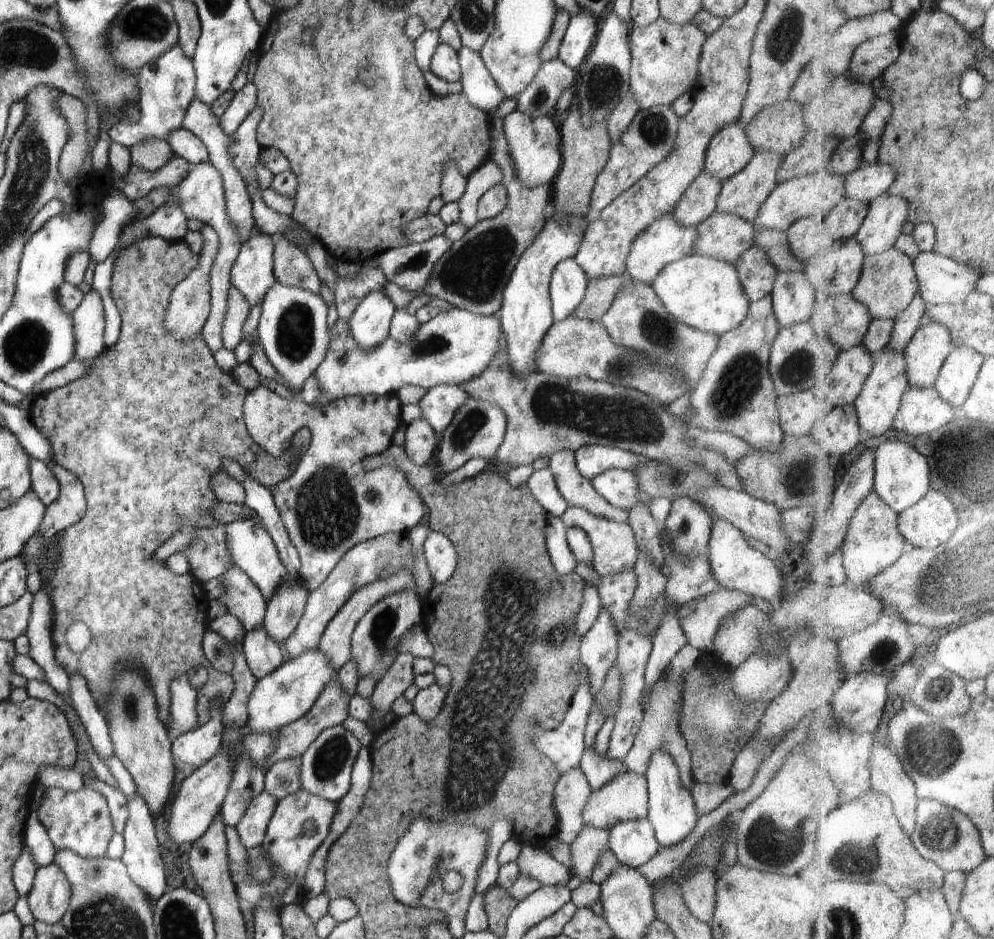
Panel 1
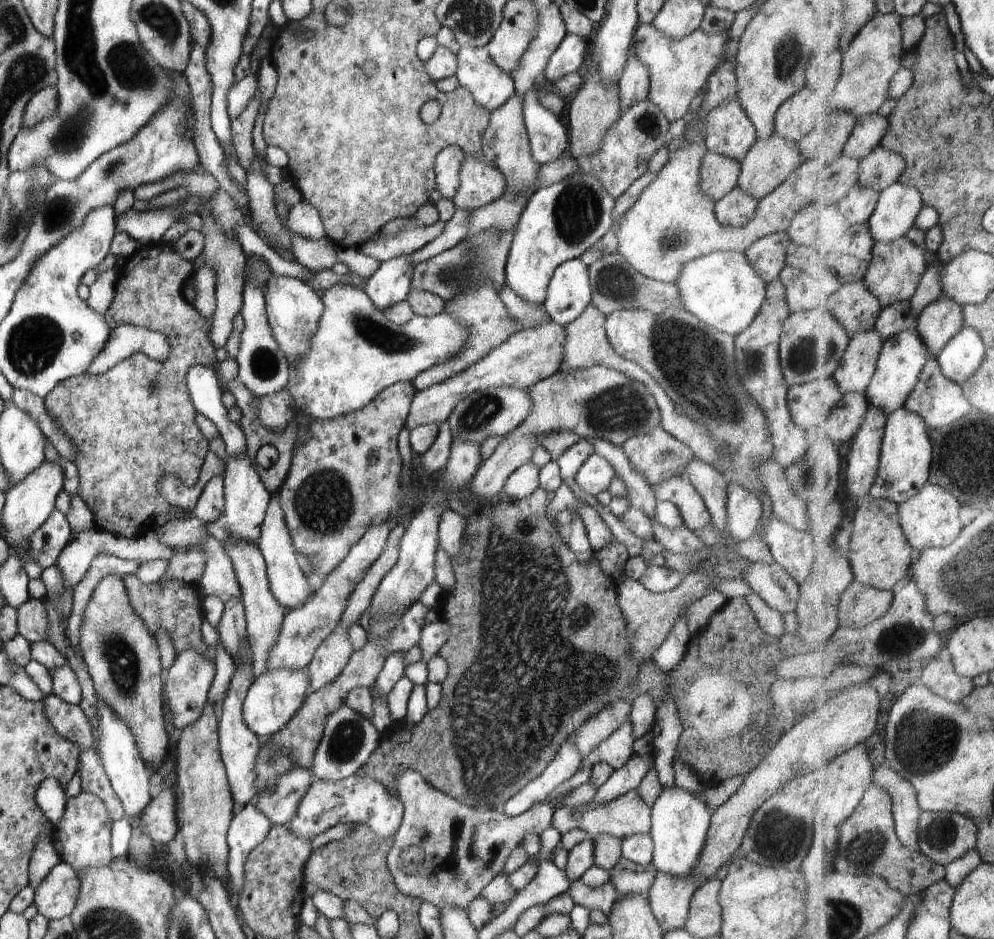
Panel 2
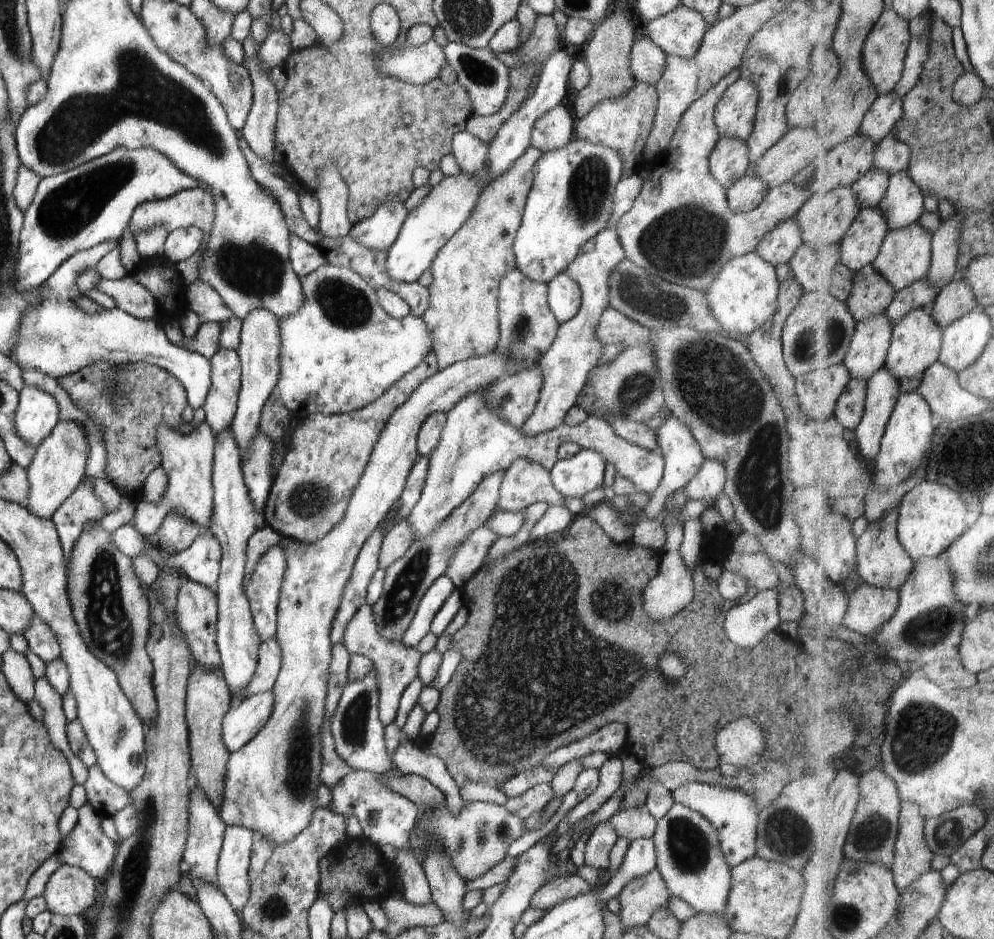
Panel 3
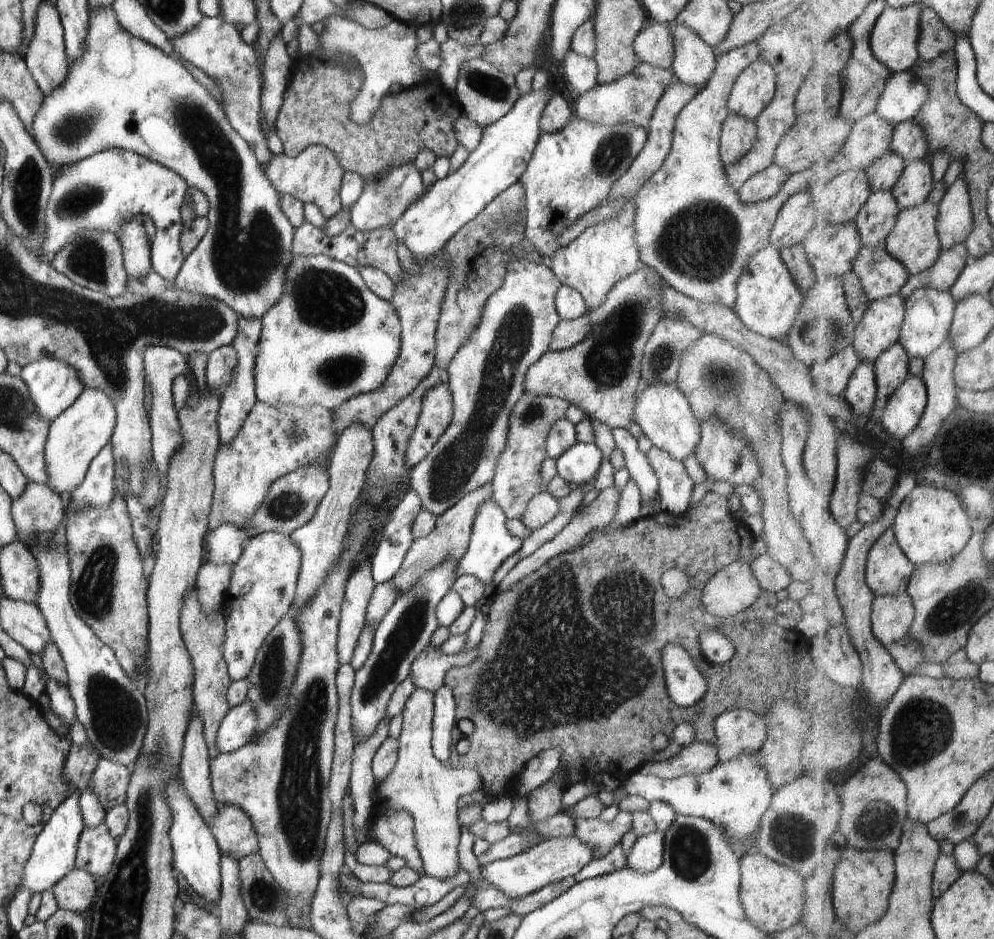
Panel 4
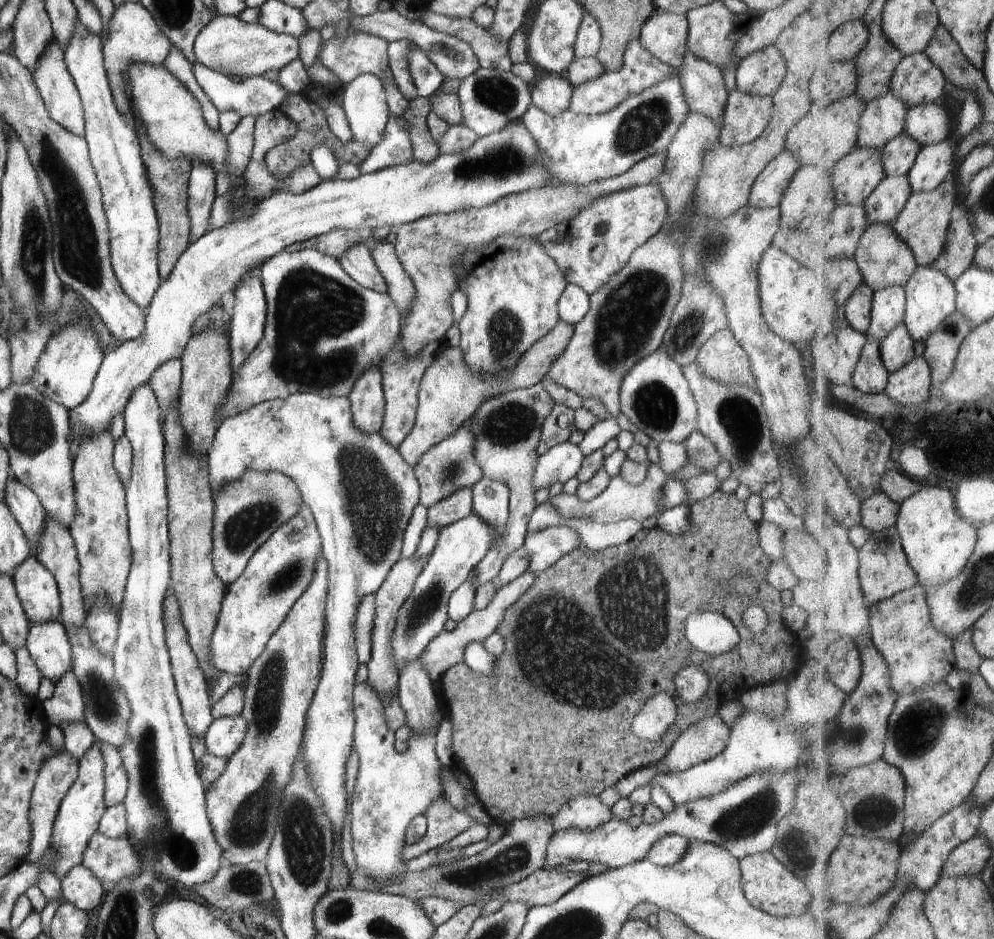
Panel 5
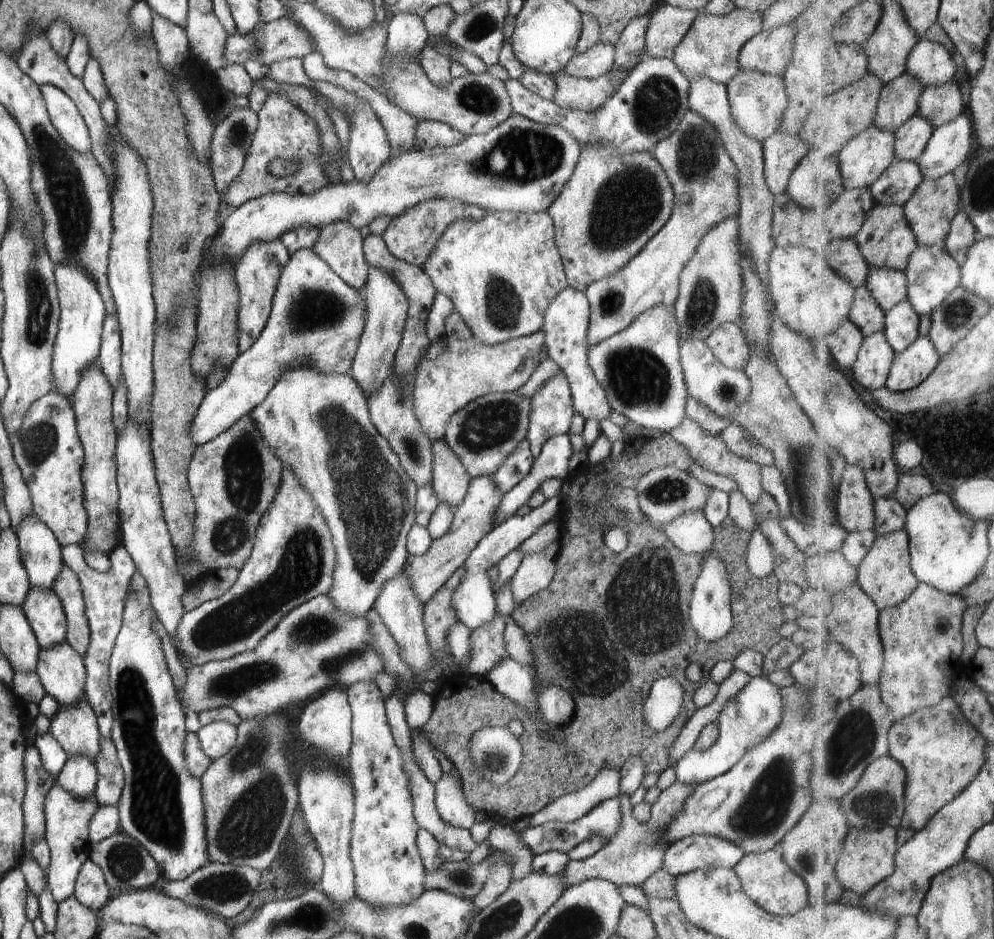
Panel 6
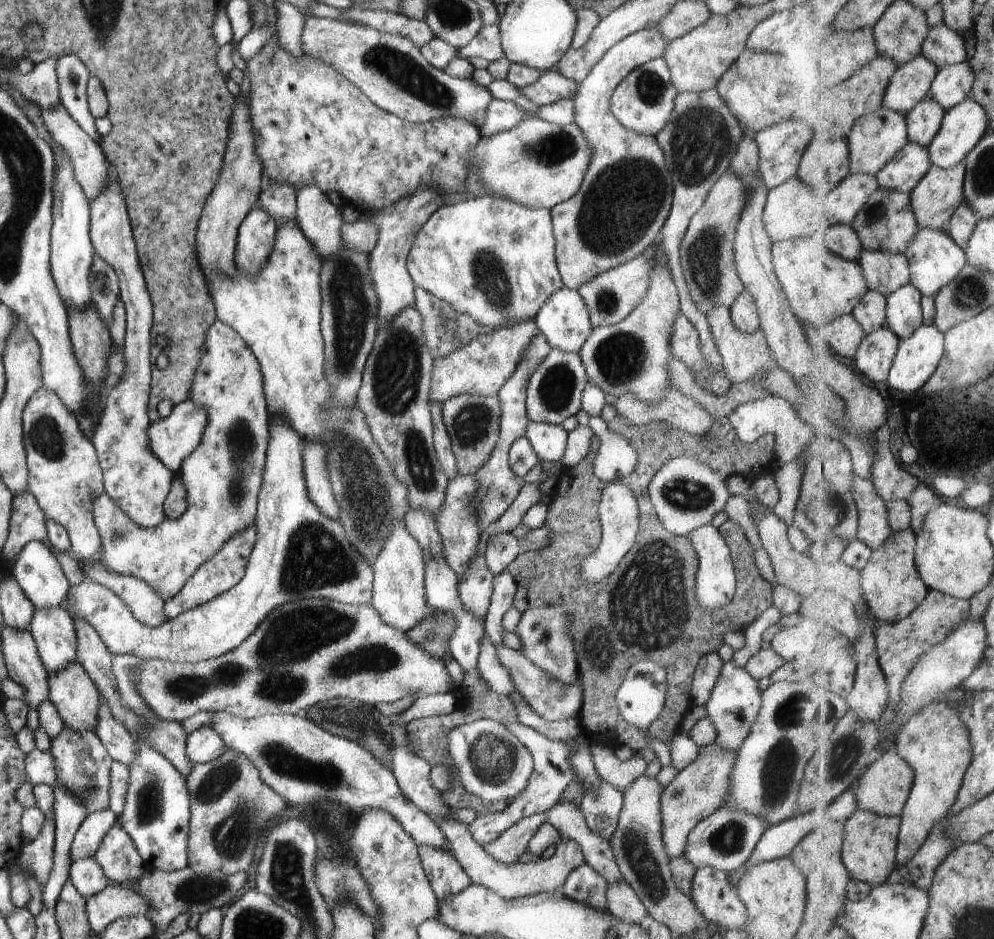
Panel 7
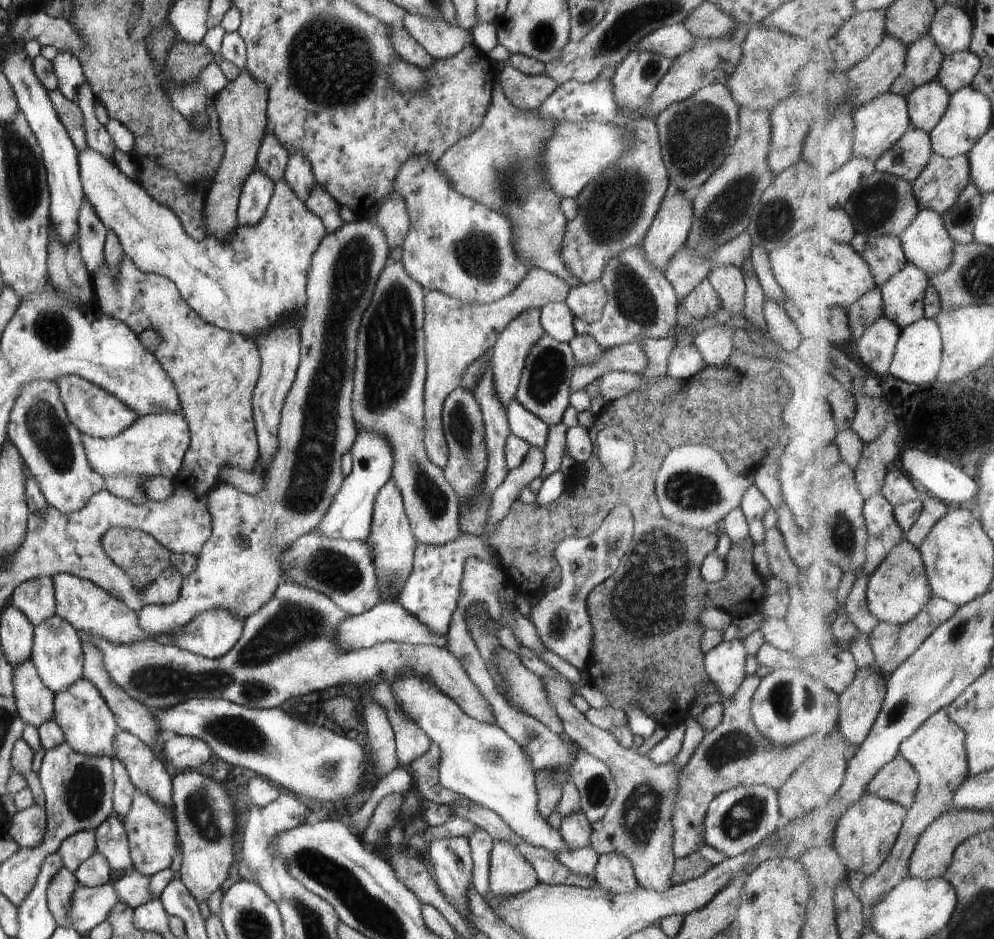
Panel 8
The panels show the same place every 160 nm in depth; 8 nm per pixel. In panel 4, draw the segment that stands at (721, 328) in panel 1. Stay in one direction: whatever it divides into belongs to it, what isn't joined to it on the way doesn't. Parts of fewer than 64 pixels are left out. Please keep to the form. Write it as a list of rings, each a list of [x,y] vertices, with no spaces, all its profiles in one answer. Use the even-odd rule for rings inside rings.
[[[772,246],[759,250],[737,278],[736,298],[731,311],[752,332],[771,339],[785,341],[802,304],[803,292],[798,290],[780,253]]]

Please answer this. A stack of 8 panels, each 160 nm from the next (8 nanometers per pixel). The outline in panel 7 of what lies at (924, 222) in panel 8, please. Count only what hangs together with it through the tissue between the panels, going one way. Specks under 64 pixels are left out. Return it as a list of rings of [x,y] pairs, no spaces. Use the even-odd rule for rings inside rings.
[[[921,229],[917,241],[909,246],[906,254],[911,262],[912,280],[924,297],[936,297],[961,276],[969,264],[967,252],[949,235],[948,230]]]

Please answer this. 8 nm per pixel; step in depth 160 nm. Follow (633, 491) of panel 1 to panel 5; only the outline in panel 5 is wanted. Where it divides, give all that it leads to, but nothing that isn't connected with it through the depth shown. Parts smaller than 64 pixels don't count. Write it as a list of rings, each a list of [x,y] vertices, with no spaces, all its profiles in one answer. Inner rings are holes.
[[[569,440],[551,448],[546,454],[538,457],[535,466],[535,491],[554,483],[565,483],[580,472],[585,454],[578,445]]]

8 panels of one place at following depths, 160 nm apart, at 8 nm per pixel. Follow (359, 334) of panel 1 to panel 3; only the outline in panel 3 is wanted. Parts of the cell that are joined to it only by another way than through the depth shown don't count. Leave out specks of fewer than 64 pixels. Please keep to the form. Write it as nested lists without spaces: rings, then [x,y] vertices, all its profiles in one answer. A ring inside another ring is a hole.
[[[459,173],[455,177],[444,177],[440,184],[431,190],[423,205],[409,211],[398,238],[387,252],[384,272],[391,280],[416,283],[422,272],[432,264],[440,248],[466,220],[487,186],[482,185],[477,179],[470,179],[464,173]]]

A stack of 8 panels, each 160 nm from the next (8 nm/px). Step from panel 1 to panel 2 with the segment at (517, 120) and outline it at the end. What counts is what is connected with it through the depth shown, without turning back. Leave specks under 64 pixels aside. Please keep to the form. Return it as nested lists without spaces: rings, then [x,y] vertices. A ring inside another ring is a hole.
[[[533,85],[523,96],[522,116],[532,158],[540,167],[567,153],[569,140],[566,128],[557,114],[541,105],[538,90]]]

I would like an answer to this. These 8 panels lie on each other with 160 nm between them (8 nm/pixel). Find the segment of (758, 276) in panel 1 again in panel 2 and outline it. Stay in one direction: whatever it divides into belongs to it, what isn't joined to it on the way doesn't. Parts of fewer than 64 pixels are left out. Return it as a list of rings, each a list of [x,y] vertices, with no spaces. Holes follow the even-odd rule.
[[[786,232],[764,236],[744,252],[748,264],[767,287],[779,278],[785,267],[786,245],[791,240]]]

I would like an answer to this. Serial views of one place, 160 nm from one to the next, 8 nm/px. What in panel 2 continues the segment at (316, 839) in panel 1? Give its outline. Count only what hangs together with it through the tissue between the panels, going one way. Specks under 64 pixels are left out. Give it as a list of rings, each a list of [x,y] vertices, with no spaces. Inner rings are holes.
[[[350,775],[341,781],[326,782],[314,779],[297,804],[295,815],[282,826],[296,839],[316,838],[332,827],[347,823],[368,825],[378,836],[394,836],[404,816],[404,805],[400,799],[390,795],[376,781],[366,781],[365,777]]]

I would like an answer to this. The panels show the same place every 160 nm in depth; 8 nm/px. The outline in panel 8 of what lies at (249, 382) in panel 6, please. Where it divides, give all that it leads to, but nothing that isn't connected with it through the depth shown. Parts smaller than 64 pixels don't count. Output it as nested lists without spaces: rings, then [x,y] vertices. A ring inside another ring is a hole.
[[[182,413],[142,415],[120,434],[110,438],[82,435],[83,447],[90,466],[104,477],[144,475],[164,477],[174,482],[191,443],[188,421]]]

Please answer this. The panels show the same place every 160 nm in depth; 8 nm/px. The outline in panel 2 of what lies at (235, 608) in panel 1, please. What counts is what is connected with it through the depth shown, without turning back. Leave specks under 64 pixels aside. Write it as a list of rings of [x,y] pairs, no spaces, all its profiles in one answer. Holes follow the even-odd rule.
[[[208,535],[204,545],[205,569],[198,585],[203,597],[218,597],[224,604],[240,601],[242,591],[225,548],[220,541]]]

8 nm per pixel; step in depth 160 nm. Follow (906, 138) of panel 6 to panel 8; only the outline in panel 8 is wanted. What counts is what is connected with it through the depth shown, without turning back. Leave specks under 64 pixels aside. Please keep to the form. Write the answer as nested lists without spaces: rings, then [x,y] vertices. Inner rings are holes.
[[[938,80],[916,89],[908,98],[913,124],[931,133],[946,116],[952,94]]]

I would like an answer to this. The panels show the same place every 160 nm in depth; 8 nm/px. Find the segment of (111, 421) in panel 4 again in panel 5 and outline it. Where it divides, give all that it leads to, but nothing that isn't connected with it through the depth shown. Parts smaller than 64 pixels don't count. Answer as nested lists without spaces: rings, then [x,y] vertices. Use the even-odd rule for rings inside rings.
[[[518,120],[502,130],[479,138],[467,151],[452,155],[441,154],[430,164],[414,160],[405,165],[383,168],[375,173],[361,174],[355,180],[325,180],[299,195],[279,191],[267,199],[259,200],[250,217],[224,223],[220,228],[207,232],[182,253],[170,276],[156,289],[145,313],[145,329],[142,336],[126,340],[123,345],[106,352],[86,400],[69,410],[73,440],[81,443],[83,439],[96,437],[108,431],[113,418],[123,414],[133,390],[148,382],[157,366],[171,358],[180,358],[192,338],[191,328],[196,317],[203,315],[215,302],[220,301],[224,292],[234,291],[236,284],[241,280],[240,277],[248,270],[259,268],[266,259],[281,253],[286,247],[336,229],[400,226],[436,213],[477,209],[507,194],[549,186],[550,181],[551,175],[541,166],[541,154],[530,131]]]

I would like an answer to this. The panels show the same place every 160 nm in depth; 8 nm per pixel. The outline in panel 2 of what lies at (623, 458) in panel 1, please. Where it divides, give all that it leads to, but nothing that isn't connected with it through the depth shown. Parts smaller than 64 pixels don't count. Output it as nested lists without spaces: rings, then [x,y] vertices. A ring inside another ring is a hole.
[[[580,439],[575,445],[572,445],[564,454],[556,461],[559,466],[563,484],[566,484],[576,497],[579,497],[585,503],[589,504],[592,508],[595,506],[600,507],[597,498],[586,494],[584,490],[576,484],[575,476],[579,468],[588,460],[588,457],[594,455],[595,452],[590,443],[586,439]]]

